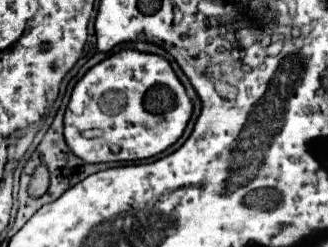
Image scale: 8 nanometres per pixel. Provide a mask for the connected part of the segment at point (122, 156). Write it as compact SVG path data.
M120 49L76 83L64 113L64 137L70 149L88 163L140 161L174 145L192 111L194 103L166 57Z

